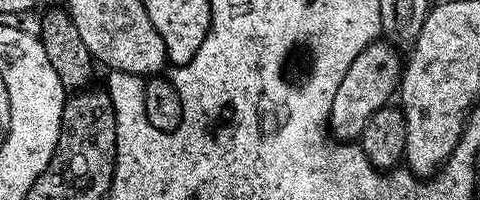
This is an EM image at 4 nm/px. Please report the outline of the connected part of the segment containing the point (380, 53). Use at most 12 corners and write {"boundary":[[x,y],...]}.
{"boundary":[[388,42],[365,46],[343,73],[328,130],[360,140],[394,98],[402,60]]}

